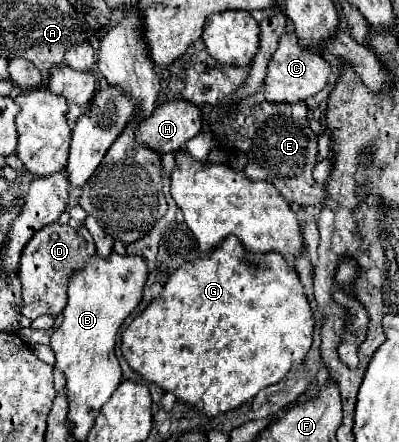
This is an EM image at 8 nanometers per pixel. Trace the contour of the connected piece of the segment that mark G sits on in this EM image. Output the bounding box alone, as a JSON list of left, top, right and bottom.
[122,236,314,416]

